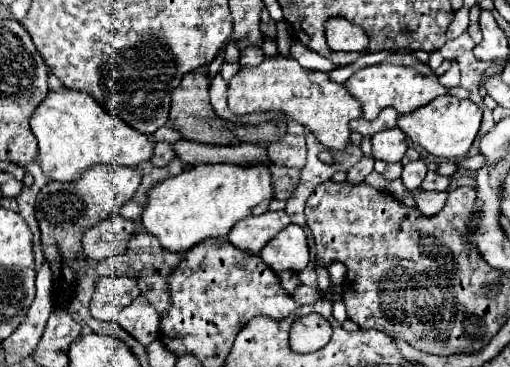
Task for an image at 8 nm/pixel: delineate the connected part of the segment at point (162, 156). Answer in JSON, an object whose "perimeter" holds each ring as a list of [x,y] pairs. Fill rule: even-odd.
{"perimeter":[[[156,142],[154,144],[154,156],[150,160],[154,166],[166,166],[172,158],[174,158],[172,144],[168,144],[168,142]]]}

